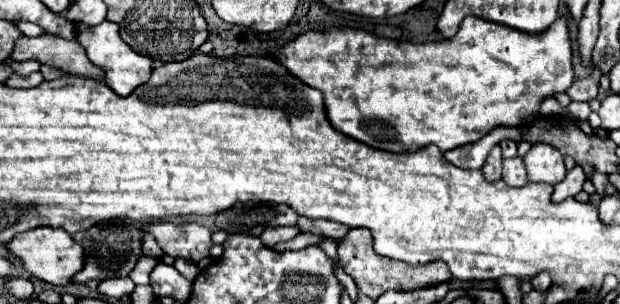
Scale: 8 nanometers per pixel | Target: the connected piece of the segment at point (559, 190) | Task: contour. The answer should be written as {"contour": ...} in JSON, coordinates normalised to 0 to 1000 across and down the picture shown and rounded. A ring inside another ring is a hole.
{"contour":[[[926,546],[926,553],[913,572],[913,586],[894,612],[890,664],[894,664],[894,658],[897,658],[897,664],[906,664],[906,658],[913,658],[913,651],[919,651],[919,645],[929,645],[929,638],[939,625],[942,592],[945,592],[942,559],[939,559],[935,546]]]}

